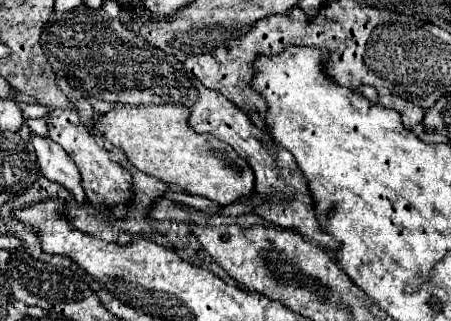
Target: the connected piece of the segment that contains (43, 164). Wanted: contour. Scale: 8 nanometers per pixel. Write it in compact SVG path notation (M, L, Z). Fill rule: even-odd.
M33 132L29 134L29 142L35 148L41 174L53 182L61 182L75 196L75 200L79 204L85 202L85 192L81 188L79 170L77 170L75 162L65 154L65 150L51 138L37 136Z

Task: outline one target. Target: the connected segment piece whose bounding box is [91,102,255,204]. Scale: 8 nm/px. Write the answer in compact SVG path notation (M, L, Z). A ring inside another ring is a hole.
M115 102L109 112L97 116L91 128L97 136L101 134L107 142L121 148L137 170L155 176L181 192L205 196L219 204L231 204L249 196L253 192L255 178L247 160L211 134L197 134L189 128L187 116L189 110L177 104L131 106Z

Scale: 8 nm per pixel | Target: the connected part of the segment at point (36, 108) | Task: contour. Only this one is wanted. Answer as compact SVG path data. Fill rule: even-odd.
M19 104L21 110L23 110L23 116L25 118L43 118L49 110L45 106L39 106L39 104Z

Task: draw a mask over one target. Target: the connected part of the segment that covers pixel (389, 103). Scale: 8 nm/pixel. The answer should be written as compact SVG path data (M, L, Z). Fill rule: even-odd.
M379 96L379 102L387 108L393 108L393 110L399 110L403 114L403 124L407 128L413 128L417 124L423 122L425 118L425 110L405 98L399 98L399 96Z

